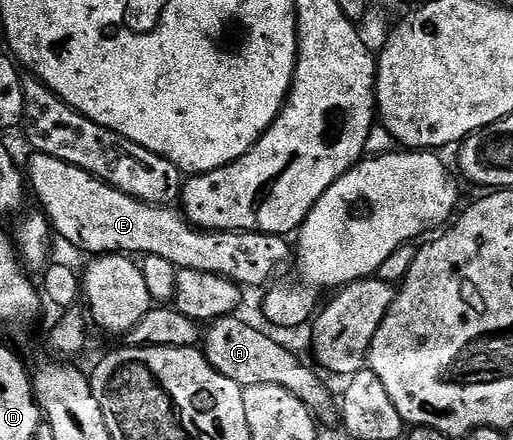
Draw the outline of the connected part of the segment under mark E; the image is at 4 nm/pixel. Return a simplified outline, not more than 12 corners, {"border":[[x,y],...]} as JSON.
{"border":[[56,156],[25,160],[54,235],[266,285],[282,236],[204,232]]}

